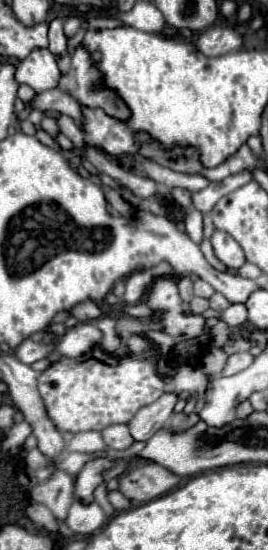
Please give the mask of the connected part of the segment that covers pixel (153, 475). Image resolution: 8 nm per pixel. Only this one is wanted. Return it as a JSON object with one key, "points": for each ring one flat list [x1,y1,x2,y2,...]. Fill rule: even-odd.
{"points":[[144,463,134,469,130,469,128,475,120,481,120,491,138,503,152,501,156,497,166,495,180,483,180,477,172,471,166,471,166,467,158,463]]}

